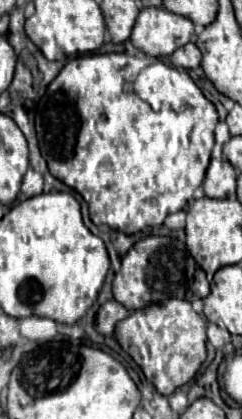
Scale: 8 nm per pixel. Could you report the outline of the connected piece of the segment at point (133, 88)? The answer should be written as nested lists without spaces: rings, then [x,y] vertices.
[[[126,51],[71,58],[47,86],[35,114],[37,140],[49,172],[83,196],[93,224],[107,224],[125,234],[159,226],[167,214],[185,208],[205,178],[215,124],[215,106],[203,96],[187,72],[179,72],[159,58]]]

